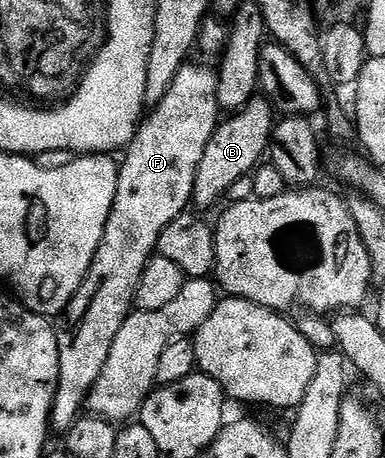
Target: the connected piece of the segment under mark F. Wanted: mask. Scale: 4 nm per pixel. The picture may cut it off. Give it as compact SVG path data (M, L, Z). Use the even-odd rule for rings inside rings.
M194 62L183 64L181 70L177 70L177 78L173 78L173 86L169 86L169 90L165 92L165 98L161 98L161 102L144 115L136 127L135 136L122 153L124 156L119 164L117 194L113 198L113 210L109 210L109 222L105 222L105 234L101 238L101 246L97 246L97 254L77 294L67 303L55 330L59 351L59 377L51 411L51 426L56 433L59 431L59 434L66 434L84 411L97 378L101 378L101 370L105 370L113 338L117 338L117 330L121 330L121 326L135 308L137 282L141 282L145 266L151 257L156 255L161 230L165 230L165 226L169 226L173 218L188 211L192 203L197 166L201 166L201 154L205 154L209 138L213 138L215 129L221 123L221 109L217 98L218 85L219 74L212 65L210 68L207 64L194 64Z

